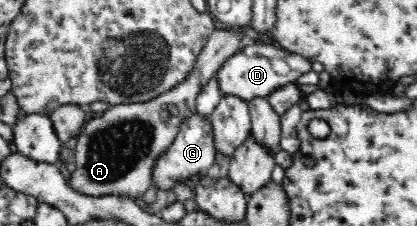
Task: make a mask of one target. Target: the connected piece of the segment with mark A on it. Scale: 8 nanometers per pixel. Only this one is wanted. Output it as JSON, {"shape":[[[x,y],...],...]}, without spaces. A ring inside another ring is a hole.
{"shape":[[[214,29],[208,37],[204,49],[196,58],[192,72],[186,76],[184,82],[176,84],[168,92],[148,100],[148,102],[130,102],[130,104],[117,104],[104,111],[100,117],[90,119],[81,133],[77,136],[75,164],[76,169],[71,174],[70,186],[83,195],[101,197],[102,195],[124,195],[130,198],[141,197],[152,183],[152,168],[158,156],[168,148],[179,133],[181,124],[196,113],[197,94],[204,85],[217,74],[222,63],[238,51],[239,43],[244,38],[244,32],[235,32],[228,29]]]}

